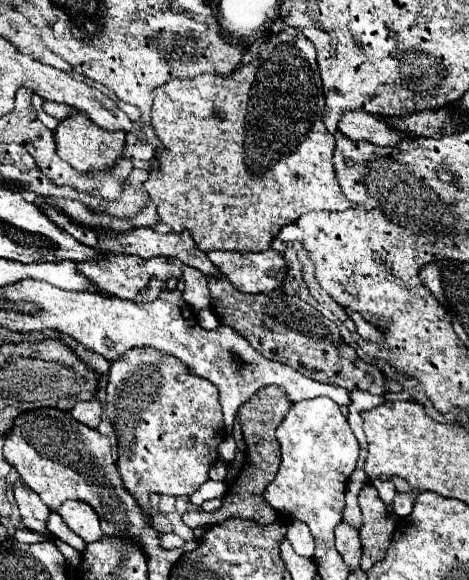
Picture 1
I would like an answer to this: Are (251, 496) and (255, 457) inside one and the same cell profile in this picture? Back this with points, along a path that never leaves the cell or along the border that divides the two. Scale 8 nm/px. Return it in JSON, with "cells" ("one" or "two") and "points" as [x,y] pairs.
{"cells":"one","points":[[247,479]]}

